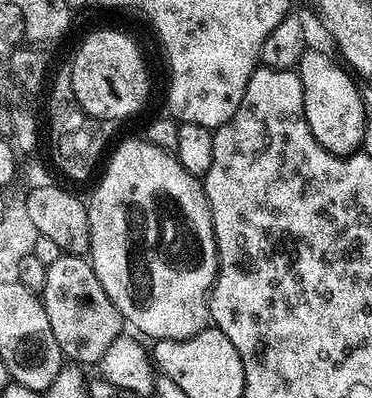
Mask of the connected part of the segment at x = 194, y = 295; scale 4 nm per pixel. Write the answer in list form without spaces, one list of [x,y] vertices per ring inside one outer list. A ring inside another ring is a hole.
[[[145,139],[123,141],[110,150],[107,170],[99,186],[90,190],[93,203],[86,203],[89,215],[91,247],[89,262],[109,299],[117,307],[128,326],[137,328],[144,338],[180,341],[208,328],[207,298],[219,269],[211,208],[203,190],[203,182],[189,175],[173,153],[153,147]]]

